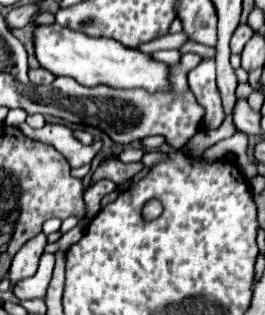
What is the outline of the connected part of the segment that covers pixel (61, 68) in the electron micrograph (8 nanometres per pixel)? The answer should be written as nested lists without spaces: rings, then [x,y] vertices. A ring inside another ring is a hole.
[[[40,24],[32,34],[34,54],[42,68],[56,76],[70,76],[82,86],[108,84],[114,88],[144,88],[148,92],[158,92],[170,88],[168,82],[168,64],[162,64],[148,54],[142,54],[134,48],[126,48],[110,38],[92,38],[84,32],[74,32],[62,28],[60,24]]]

